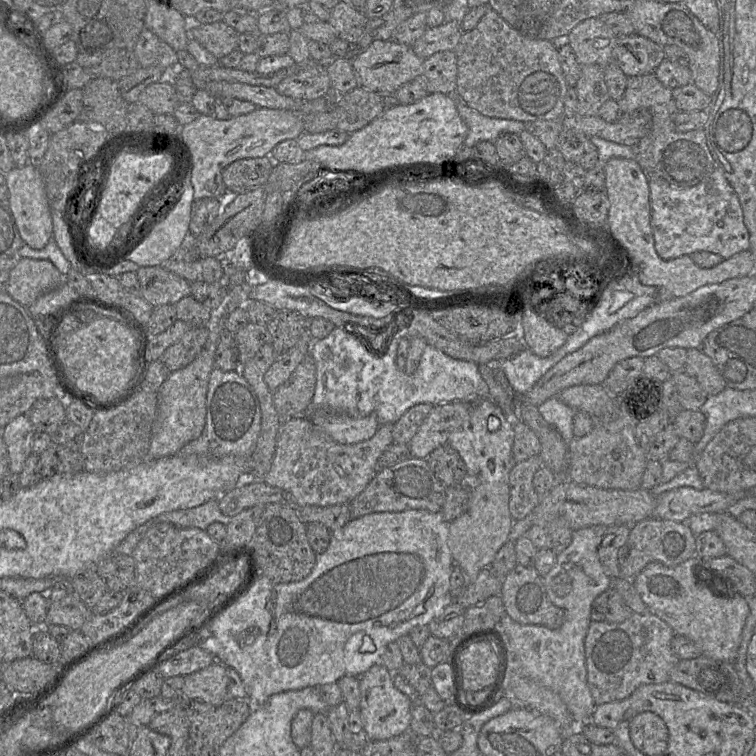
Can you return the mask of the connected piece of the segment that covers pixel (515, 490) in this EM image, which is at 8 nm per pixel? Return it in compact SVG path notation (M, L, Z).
M540 455L516 463L508 474L509 511L513 520L522 520L533 512L541 497L533 487L533 477L543 466Z

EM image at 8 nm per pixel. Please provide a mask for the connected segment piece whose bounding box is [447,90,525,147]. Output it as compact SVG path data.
M456 93L447 94L456 103L461 119L468 126L468 134L464 145L473 147L480 141L495 142L502 133L520 134L525 127L524 122L502 118L492 118L479 113L469 107L465 101Z

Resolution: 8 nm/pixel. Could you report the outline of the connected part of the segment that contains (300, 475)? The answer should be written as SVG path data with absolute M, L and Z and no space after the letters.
M308 414L282 419L271 469L262 480L289 493L290 503L297 508L348 504L377 473L379 457L393 443L393 426L394 423L380 424L372 438L355 444L340 444L314 426Z

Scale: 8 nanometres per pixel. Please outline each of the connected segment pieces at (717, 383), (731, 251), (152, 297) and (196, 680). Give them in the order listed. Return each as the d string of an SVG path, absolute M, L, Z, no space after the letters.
M701 348L687 349L684 371L697 380L708 396L717 395L726 388L717 367Z
M715 168L706 179L691 187L675 187L661 177L648 177L648 185L654 247L661 259L672 260L699 251L729 259L750 249L739 198L720 169Z
M163 266L139 267L136 274L142 298L153 308L166 304L175 305L190 295L190 282Z
M215 661L210 666L185 676L182 702L202 701L219 706L228 698L227 667Z

